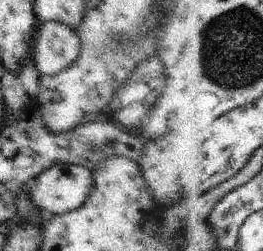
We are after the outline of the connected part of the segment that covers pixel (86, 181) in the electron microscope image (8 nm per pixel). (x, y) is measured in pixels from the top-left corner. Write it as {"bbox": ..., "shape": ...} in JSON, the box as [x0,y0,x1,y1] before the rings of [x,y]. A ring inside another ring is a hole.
{"bbox":[26,164,94,216],"shape":[[[56,164],[36,177],[36,185],[26,188],[32,205],[45,216],[78,209],[94,189],[92,172],[84,166]]]}

